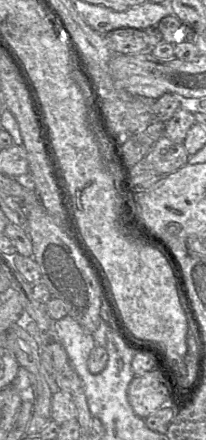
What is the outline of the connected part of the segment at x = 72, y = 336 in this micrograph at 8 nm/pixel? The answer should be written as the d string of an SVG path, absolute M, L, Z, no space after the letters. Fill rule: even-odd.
M69 314L62 319L55 320L53 330L63 345L73 369L81 381L84 381L84 371L89 371L88 358L97 344L92 334L85 331Z

